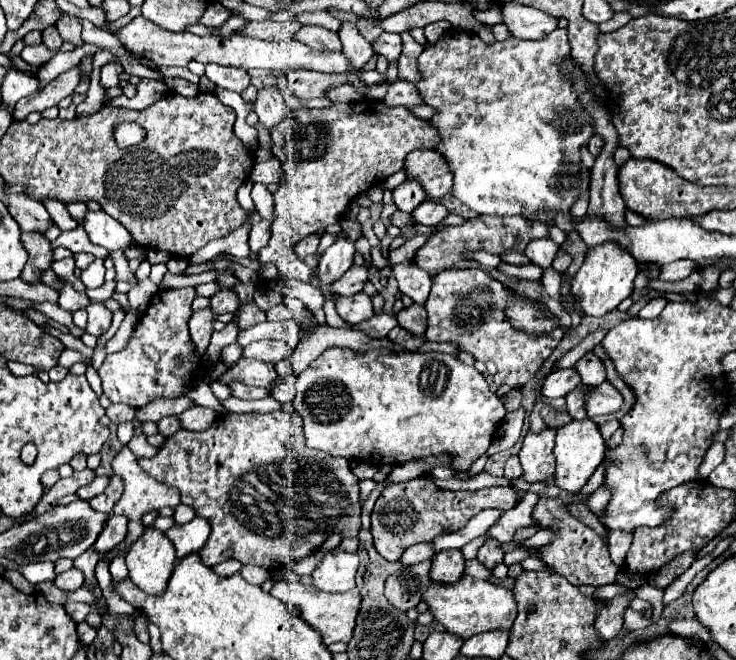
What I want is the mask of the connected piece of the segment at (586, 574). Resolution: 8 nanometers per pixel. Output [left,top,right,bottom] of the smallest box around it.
[533,496,619,586]

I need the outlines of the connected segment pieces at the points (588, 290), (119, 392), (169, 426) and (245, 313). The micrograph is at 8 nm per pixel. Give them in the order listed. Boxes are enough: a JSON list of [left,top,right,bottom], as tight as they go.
[[571,242,639,316],[99,286,205,410],[157,416,183,436],[233,301,266,331]]

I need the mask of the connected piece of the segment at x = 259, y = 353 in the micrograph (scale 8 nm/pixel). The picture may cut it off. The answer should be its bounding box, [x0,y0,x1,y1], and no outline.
[243,340,291,362]

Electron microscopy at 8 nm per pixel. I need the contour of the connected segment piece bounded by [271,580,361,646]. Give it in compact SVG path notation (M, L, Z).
M279 580L273 590L271 596L279 598L281 602L287 602L291 606L299 608L299 614L303 620L309 622L315 630L321 632L323 636L323 644L335 644L335 642L349 642L355 630L355 618L359 616L359 604L361 604L361 596L359 590L347 590L343 594L327 594L327 592L319 592L313 586L303 586L301 582L289 582L289 580Z

